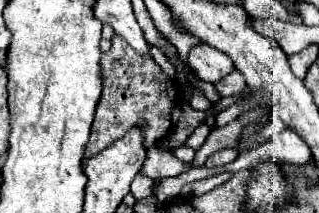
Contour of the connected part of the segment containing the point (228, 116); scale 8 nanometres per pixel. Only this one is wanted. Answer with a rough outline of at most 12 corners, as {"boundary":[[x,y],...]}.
{"boundary":[[229,106],[215,118],[215,126],[225,126],[241,114],[239,106]]}

